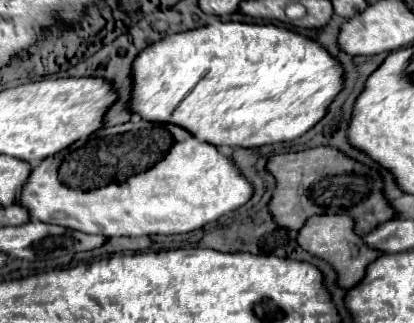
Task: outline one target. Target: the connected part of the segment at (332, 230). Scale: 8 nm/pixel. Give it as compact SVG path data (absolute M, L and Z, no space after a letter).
M314 215L310 217L302 229L298 231L296 243L308 251L314 257L324 259L328 265L332 265L332 269L336 271L336 283L342 289L350 289L352 285L360 283L360 279L364 277L366 265L372 263L376 257L380 257L378 251L364 247L362 239L358 235L354 235L352 231L354 221L348 215Z

